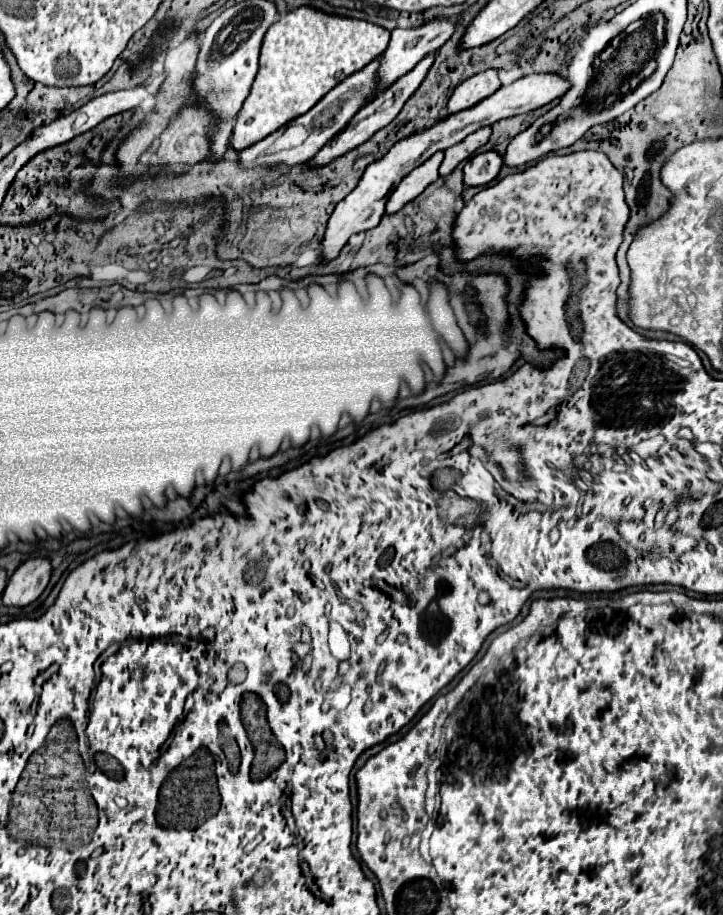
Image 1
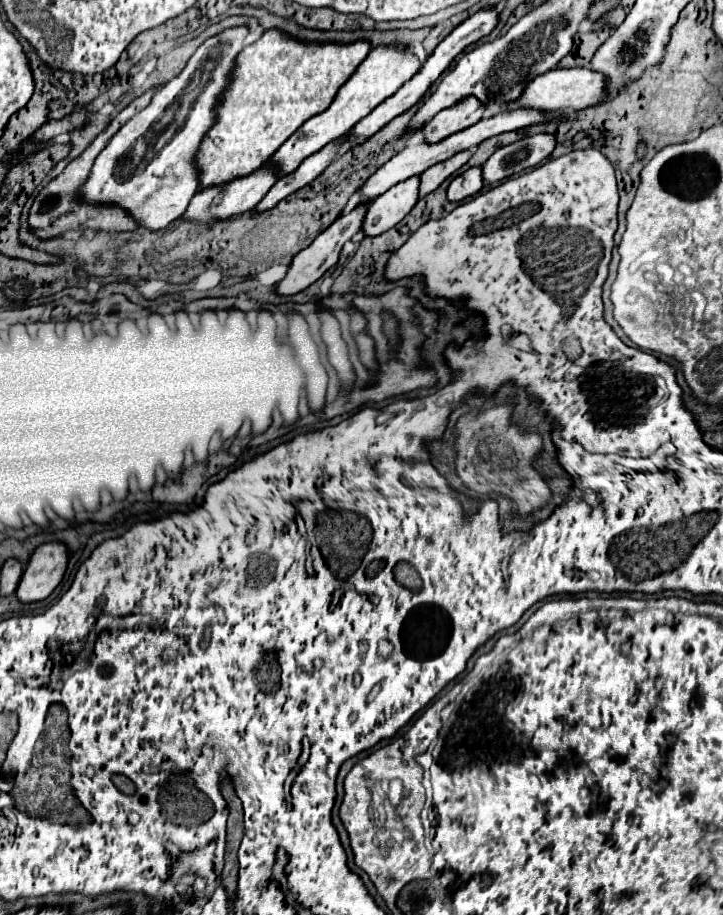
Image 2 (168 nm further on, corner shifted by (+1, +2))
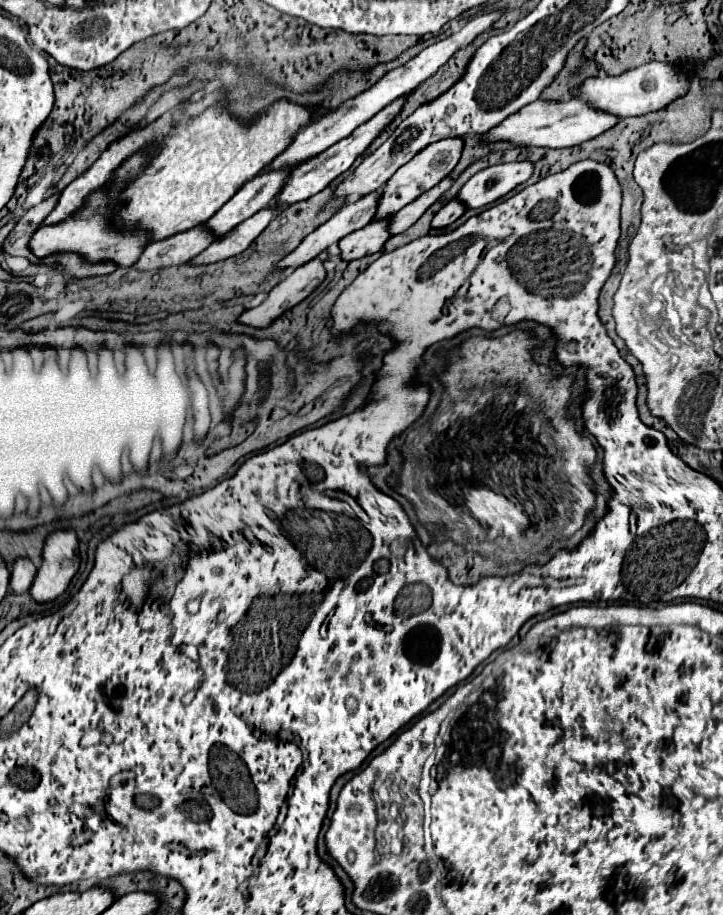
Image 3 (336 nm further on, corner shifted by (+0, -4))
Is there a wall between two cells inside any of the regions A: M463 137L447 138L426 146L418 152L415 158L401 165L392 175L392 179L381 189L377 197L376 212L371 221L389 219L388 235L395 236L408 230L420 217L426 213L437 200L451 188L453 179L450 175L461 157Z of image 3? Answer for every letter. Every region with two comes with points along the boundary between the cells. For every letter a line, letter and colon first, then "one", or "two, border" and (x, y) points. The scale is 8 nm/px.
A: two, border (449, 176), (444, 177), (431, 188), (404, 205), (390, 219)

